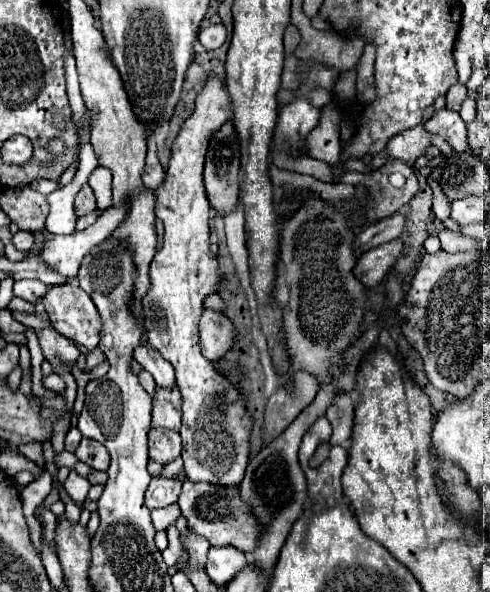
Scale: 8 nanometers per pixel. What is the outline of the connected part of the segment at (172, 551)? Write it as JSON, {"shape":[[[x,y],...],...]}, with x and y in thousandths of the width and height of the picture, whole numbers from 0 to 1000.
{"shape":[[[347,887],[339,894],[343,907],[343,924],[331,932],[331,941],[343,958],[355,956],[361,946],[373,943],[382,934],[371,916],[367,914],[367,902],[357,887]]]}

